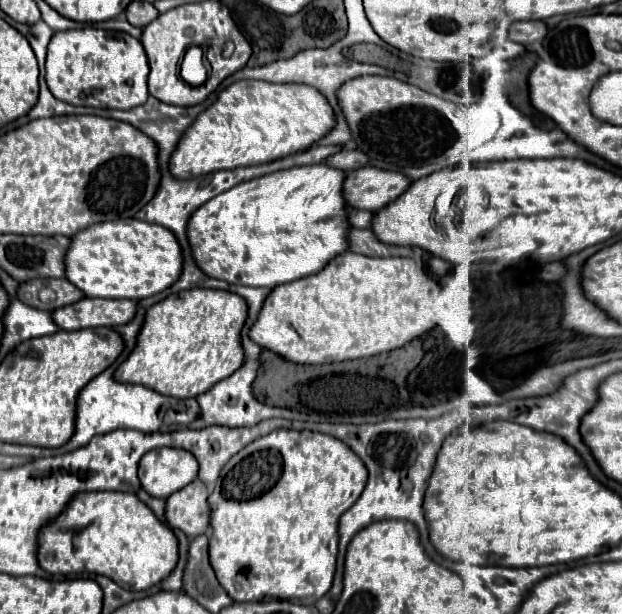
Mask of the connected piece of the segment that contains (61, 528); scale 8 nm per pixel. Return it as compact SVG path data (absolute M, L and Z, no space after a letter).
M92 491L92 493L80 493L76 495L66 511L50 521L42 533L40 533L40 549L38 549L38 561L40 567L48 573L80 573L80 571L92 571L110 577L114 583L118 583L124 589L130 591L144 591L152 585L158 585L164 581L178 563L178 539L172 533L168 525L156 519L156 515L132 493L114 493L114 491Z

